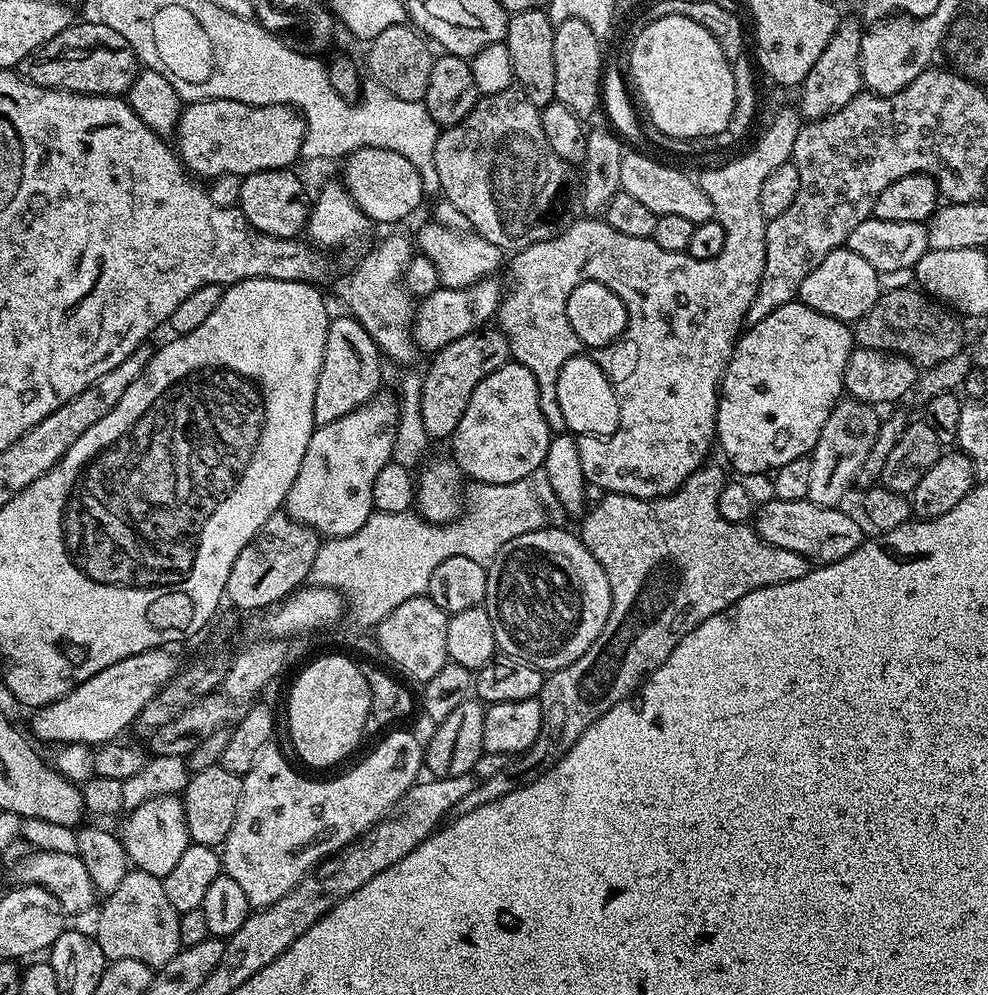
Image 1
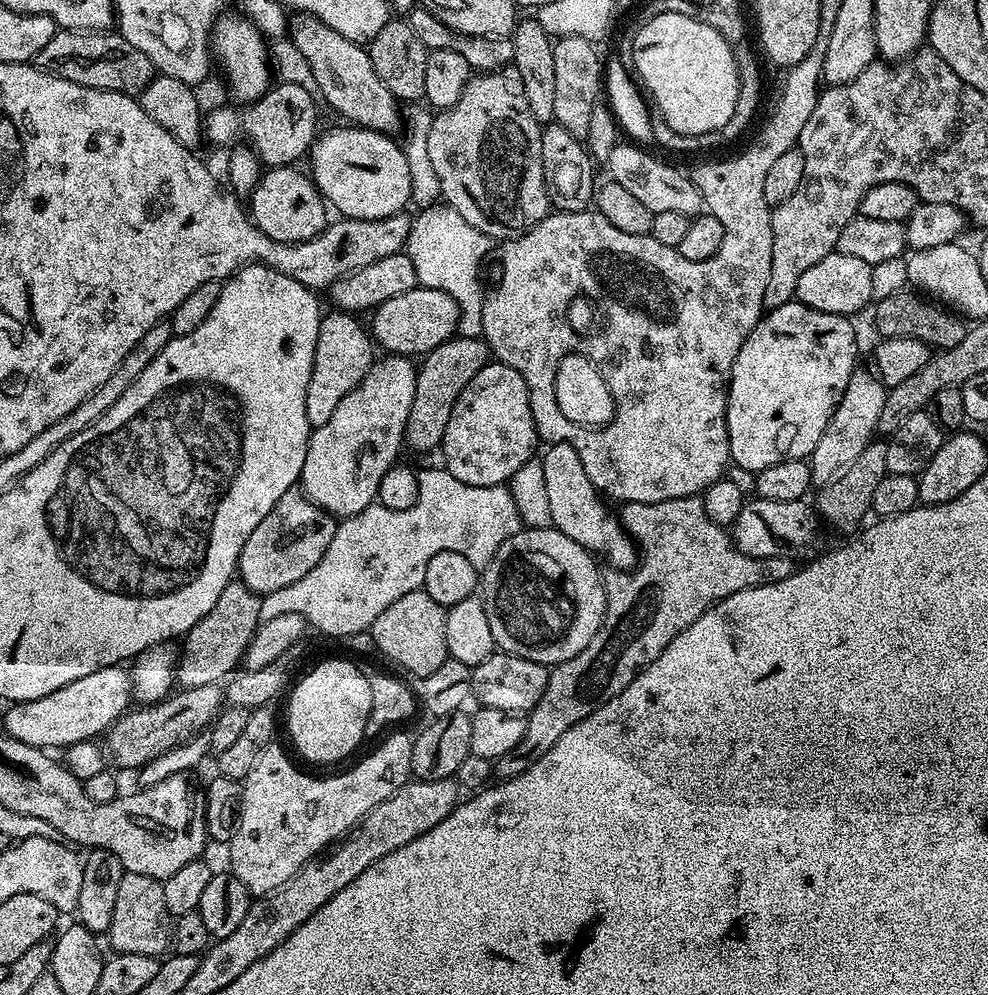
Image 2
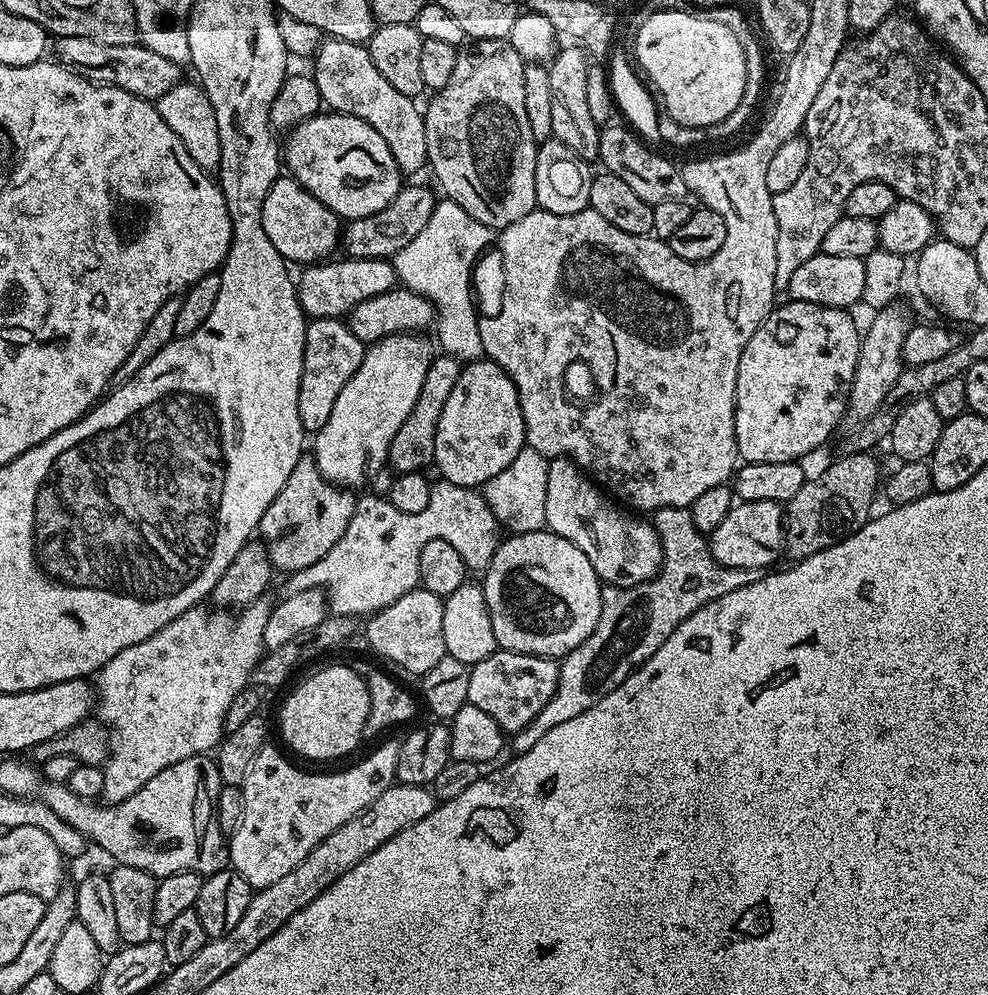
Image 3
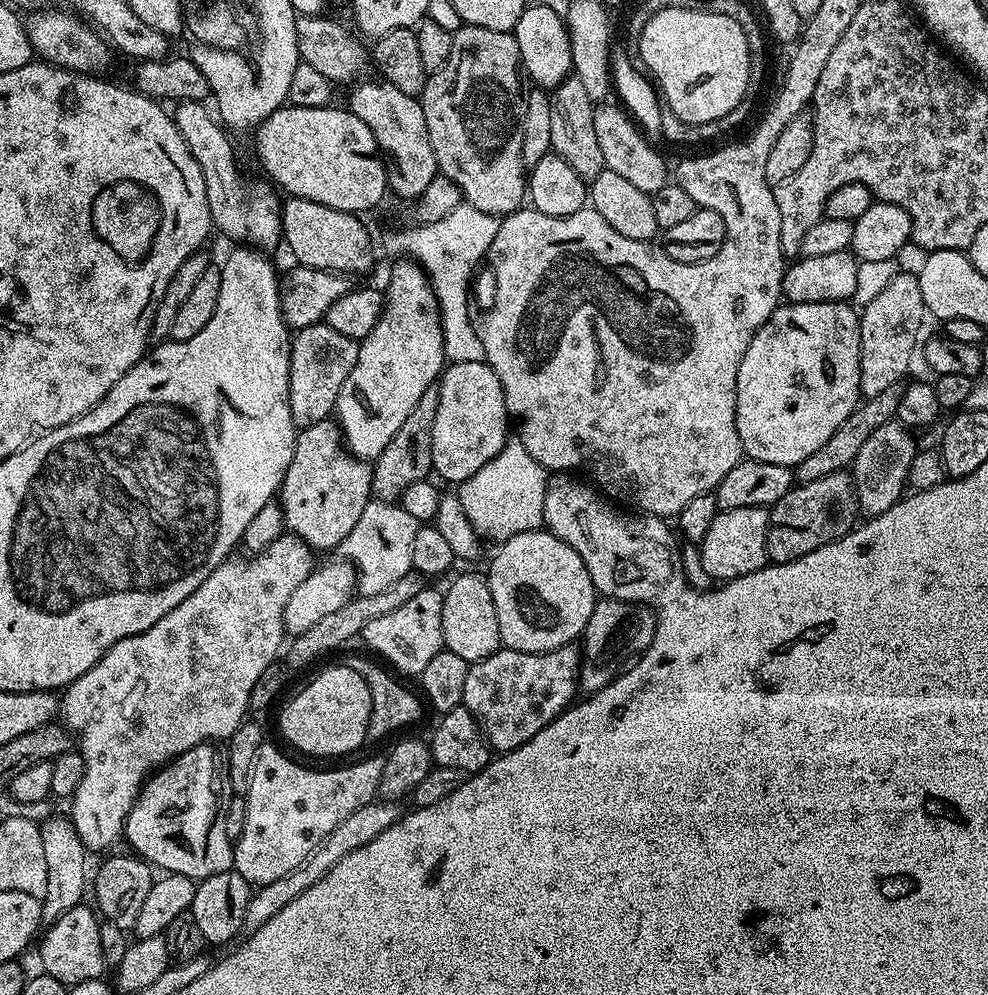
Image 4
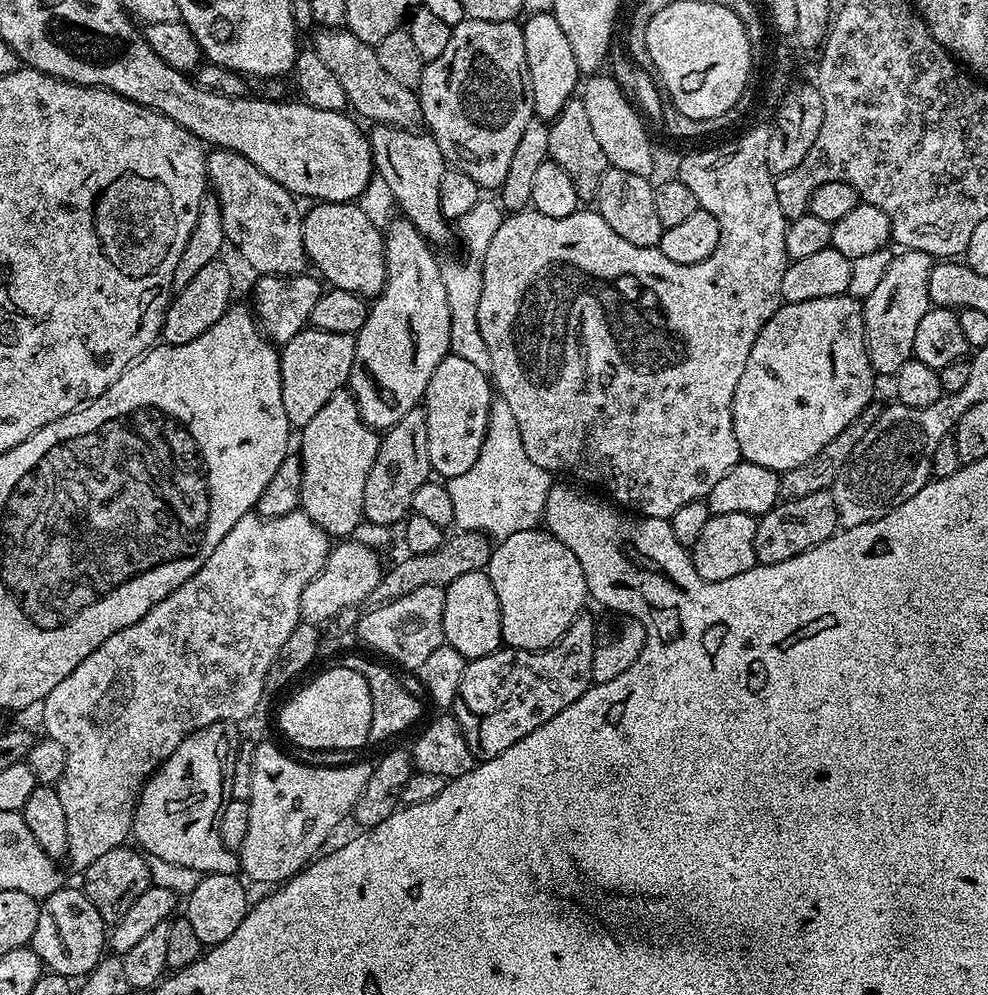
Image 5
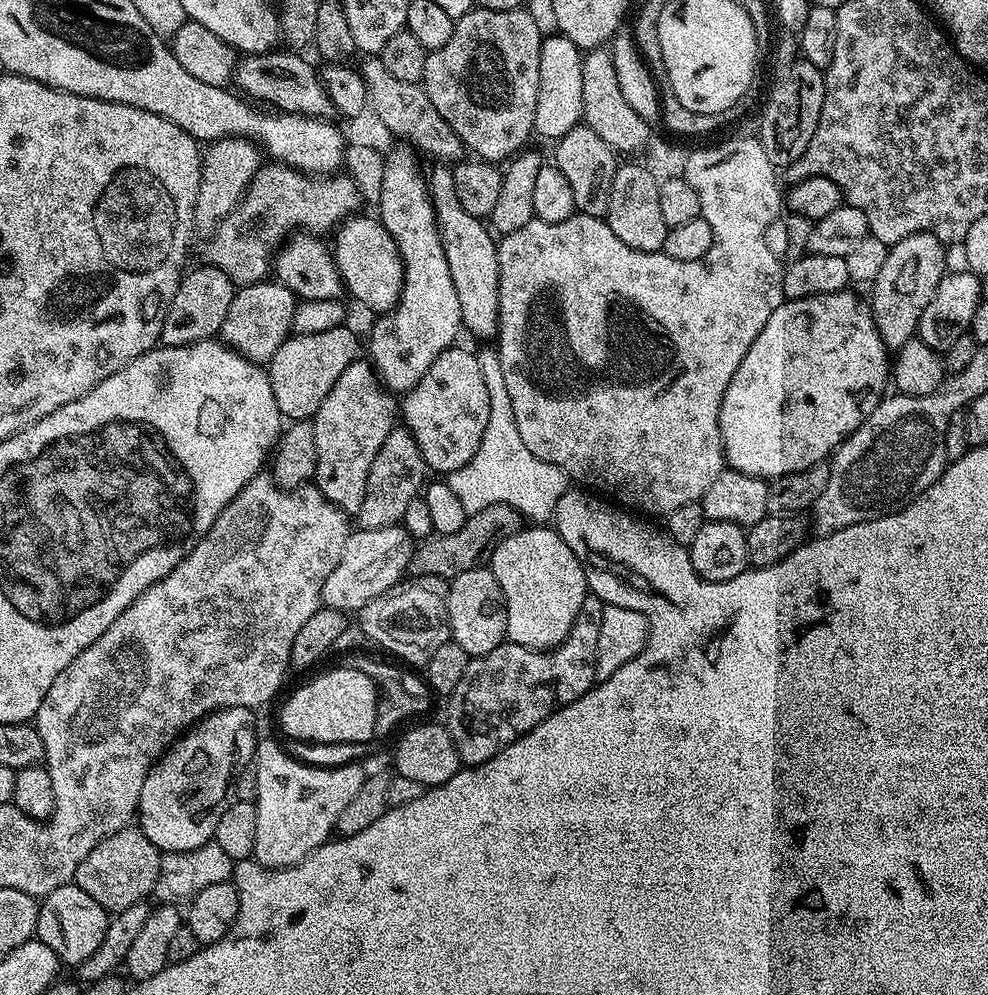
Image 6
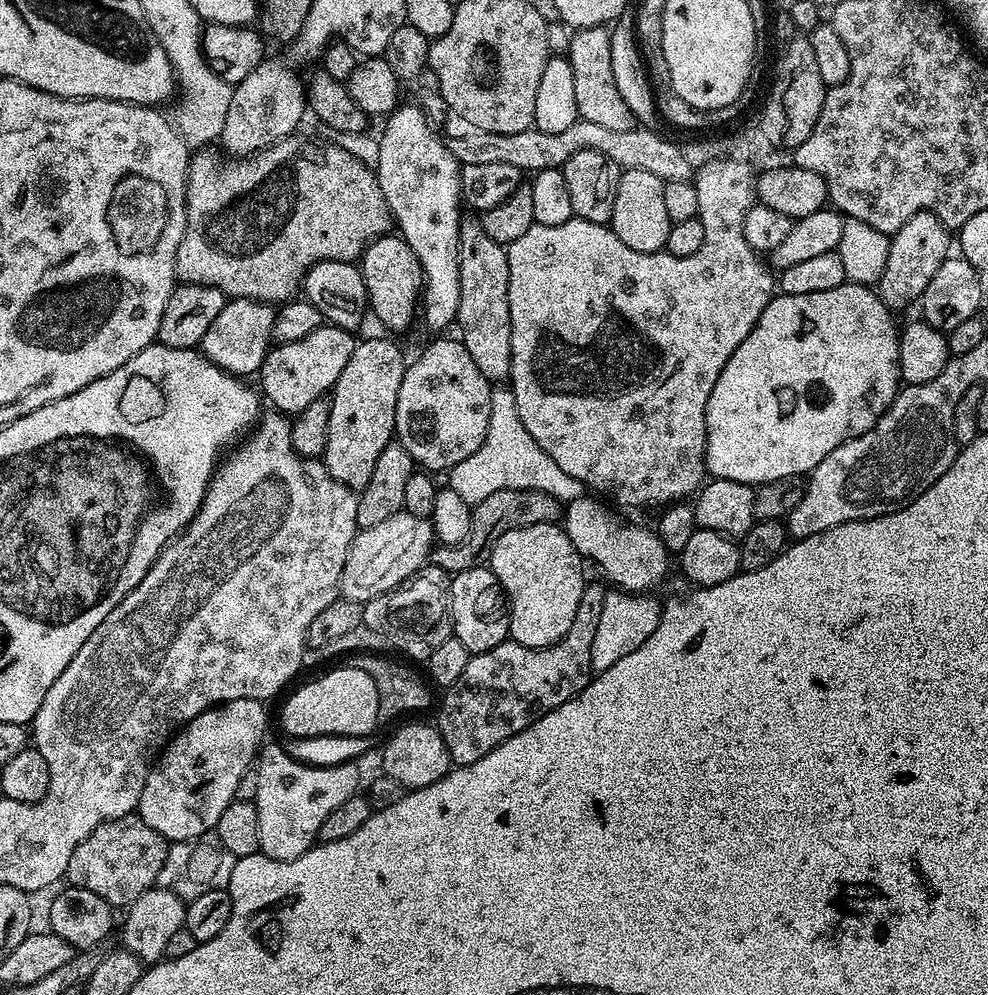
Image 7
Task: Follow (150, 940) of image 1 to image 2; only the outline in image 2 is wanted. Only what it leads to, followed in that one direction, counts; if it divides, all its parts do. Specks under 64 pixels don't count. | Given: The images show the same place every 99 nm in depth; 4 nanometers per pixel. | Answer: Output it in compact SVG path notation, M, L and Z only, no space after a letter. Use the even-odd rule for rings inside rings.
M125 872L122 882L118 882L114 918L110 918L110 926L106 933L106 939L112 943L111 951L116 954L146 954L157 958L163 957L172 943L173 923L174 918L166 910L163 883L146 874Z

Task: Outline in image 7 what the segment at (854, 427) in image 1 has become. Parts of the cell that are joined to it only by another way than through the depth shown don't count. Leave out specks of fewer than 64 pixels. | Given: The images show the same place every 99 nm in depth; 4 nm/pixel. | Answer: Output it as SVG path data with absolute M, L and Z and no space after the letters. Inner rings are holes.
M919 212L902 226L902 230L891 233L888 241L888 257L886 270L878 285L878 295L887 308L899 310L907 304L914 305L921 299L927 283L937 273L945 259L950 256L948 247L953 247L954 240L950 237L950 229L932 212Z

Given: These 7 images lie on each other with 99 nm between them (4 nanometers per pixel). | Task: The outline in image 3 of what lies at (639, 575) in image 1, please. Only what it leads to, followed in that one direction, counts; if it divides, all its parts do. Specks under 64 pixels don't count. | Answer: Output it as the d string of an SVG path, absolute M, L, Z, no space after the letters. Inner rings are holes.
M660 508L650 523L656 529L664 555L658 561L658 574L634 586L601 587L600 613L594 634L559 661L560 677L552 700L542 706L538 718L534 718L530 726L511 737L513 753L530 750L546 730L554 730L554 726L561 722L590 710L594 702L602 702L610 690L617 688L654 655L658 646L678 630L687 616L722 598L722 594L742 590L742 586L758 582L766 575L763 568L727 568L718 563L708 549L705 533L694 526L694 518L688 508Z

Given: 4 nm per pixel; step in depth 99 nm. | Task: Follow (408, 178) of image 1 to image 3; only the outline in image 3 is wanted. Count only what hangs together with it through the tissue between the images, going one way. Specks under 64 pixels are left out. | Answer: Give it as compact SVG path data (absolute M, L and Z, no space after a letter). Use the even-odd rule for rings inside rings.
M328 110L291 129L286 139L282 160L292 179L310 190L341 221L378 214L400 193L402 173L394 162L394 154L390 154L390 146L362 118Z

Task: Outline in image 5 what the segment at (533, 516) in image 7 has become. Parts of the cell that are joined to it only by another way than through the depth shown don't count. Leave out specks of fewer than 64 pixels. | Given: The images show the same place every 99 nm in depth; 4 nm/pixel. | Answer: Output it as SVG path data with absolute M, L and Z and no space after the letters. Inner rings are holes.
M457 531L456 536L449 535L438 550L430 554L418 554L417 556L405 555L405 560L400 560L392 569L385 571L380 577L378 586L368 595L367 603L389 604L392 600L402 598L402 594L410 594L410 590L418 590L418 586L438 586L447 588L454 578L462 578L462 574L482 572L487 569L490 555L490 540L482 532Z

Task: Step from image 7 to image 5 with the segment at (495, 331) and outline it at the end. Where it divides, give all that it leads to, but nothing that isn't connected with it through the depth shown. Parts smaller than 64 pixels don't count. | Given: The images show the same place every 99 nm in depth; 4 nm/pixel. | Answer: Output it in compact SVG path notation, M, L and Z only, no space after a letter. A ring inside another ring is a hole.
M378 124L371 130L370 143L375 171L379 179L380 176L384 179L389 194L404 210L403 215L412 221L412 225L433 246L446 243L451 236L453 239L453 225L440 212L440 191L446 161L442 150L438 150L436 139L427 131L394 128L391 124Z

